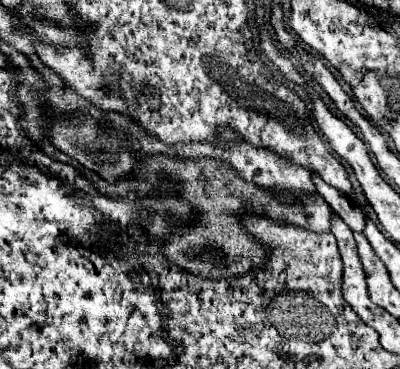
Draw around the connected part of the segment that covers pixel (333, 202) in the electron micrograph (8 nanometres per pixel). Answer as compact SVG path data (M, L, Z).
M312 172L312 182L316 184L318 194L324 196L324 200L330 204L330 208L356 232L364 230L364 212L350 200L348 194L328 186L324 180L320 180L320 176L314 176Z

